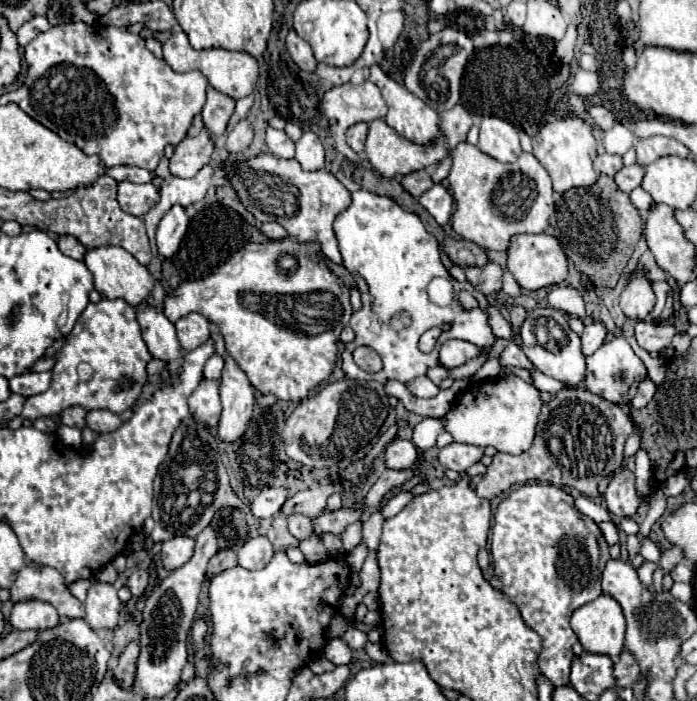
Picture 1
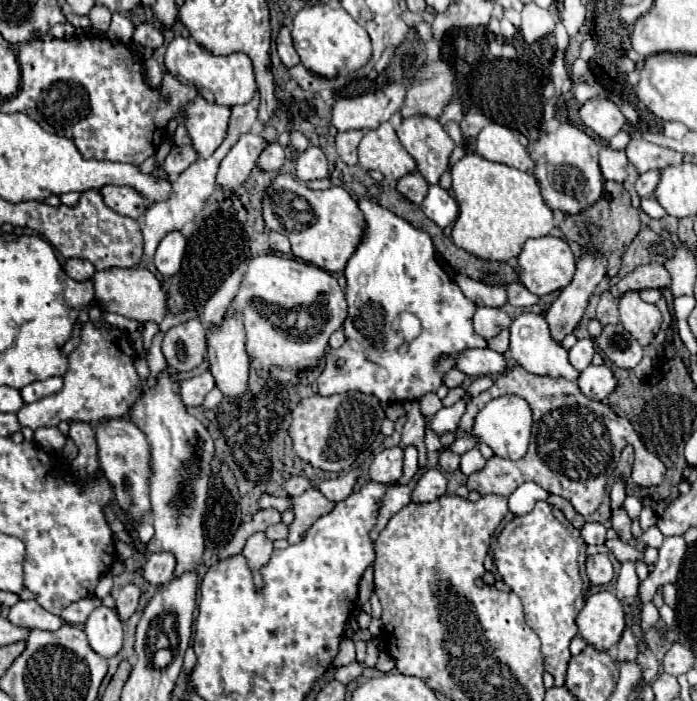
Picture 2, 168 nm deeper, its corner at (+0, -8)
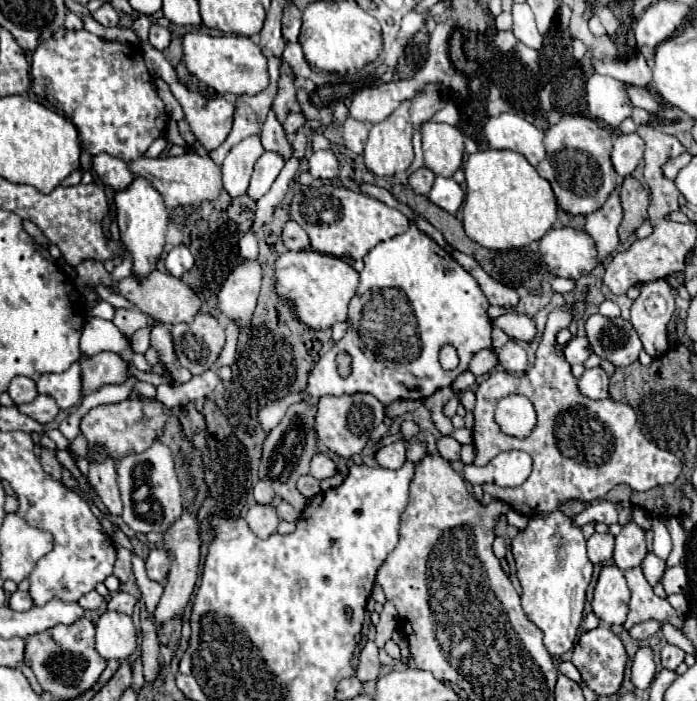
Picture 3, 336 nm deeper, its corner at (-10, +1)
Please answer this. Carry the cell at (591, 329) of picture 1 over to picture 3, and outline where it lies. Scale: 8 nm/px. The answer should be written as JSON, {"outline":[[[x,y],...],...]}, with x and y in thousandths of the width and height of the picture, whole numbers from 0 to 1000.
{"outline":[[[825,481],[822,486],[816,486],[808,506],[819,521],[839,518],[842,509],[848,506],[848,495],[842,495],[842,481]]]}

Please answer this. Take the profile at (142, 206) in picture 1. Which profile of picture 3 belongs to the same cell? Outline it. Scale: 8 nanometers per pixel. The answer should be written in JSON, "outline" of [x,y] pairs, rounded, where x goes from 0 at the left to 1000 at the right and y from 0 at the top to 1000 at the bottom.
{"outline":[[[154,218],[133,224],[133,241],[151,264],[159,264],[165,272],[176,272],[176,267],[188,267],[188,244],[182,241],[176,227],[159,224]]]}

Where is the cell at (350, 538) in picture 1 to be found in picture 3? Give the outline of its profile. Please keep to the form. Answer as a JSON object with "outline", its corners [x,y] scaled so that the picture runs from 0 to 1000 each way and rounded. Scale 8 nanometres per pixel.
{"outline":[[[567,629],[555,638],[549,638],[541,649],[538,649],[538,658],[552,666],[552,669],[572,669],[584,652],[581,652],[581,629]]]}

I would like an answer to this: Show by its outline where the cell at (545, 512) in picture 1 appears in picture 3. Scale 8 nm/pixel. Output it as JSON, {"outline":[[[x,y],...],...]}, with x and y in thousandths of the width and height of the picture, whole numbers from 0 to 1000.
{"outline":[[[793,729],[791,735],[765,735],[759,749],[742,757],[733,772],[742,823],[750,837],[750,869],[779,900],[779,917],[793,937],[805,937],[822,923],[836,883],[839,840],[851,820],[839,775],[842,769],[836,766],[834,752],[825,752],[822,740],[805,729]]]}

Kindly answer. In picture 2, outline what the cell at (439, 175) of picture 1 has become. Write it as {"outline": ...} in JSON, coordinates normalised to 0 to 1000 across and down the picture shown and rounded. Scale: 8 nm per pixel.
{"outline":[[[590,165],[575,171],[570,194],[575,200],[575,205],[581,208],[581,214],[593,223],[593,228],[598,231],[598,243],[604,245],[604,251],[615,260],[615,262],[630,262],[633,248],[641,243],[644,237],[644,223],[653,205],[644,195],[644,191],[636,185],[636,180],[615,165]]]}

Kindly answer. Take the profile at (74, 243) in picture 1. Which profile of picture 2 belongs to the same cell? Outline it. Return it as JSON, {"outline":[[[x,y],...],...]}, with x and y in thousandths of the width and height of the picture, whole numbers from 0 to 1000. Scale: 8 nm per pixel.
{"outline":[[[102,368],[96,371],[93,377],[93,388],[99,397],[110,399],[110,402],[119,402],[119,399],[131,399],[133,391],[136,391],[136,382],[133,377],[128,377],[128,371],[113,371],[113,368]]]}

